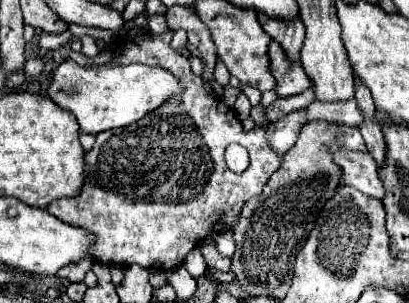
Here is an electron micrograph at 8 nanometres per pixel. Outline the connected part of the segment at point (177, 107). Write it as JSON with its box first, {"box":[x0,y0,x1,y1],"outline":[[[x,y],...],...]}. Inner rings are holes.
{"box":[47,29,281,271],"outline":[[[167,29],[165,33],[133,33],[127,35],[121,43],[121,53],[113,57],[109,65],[131,65],[131,63],[143,63],[143,65],[157,65],[167,71],[171,71],[177,81],[181,81],[183,91],[177,97],[171,97],[165,105],[157,107],[155,113],[147,113],[143,119],[119,127],[109,129],[97,135],[97,141],[91,151],[85,153],[85,183],[77,197],[61,197],[47,205],[47,211],[55,215],[57,219],[85,227],[91,233],[97,235],[95,247],[91,251],[93,259],[99,263],[117,263],[117,265],[141,265],[145,269],[155,271],[169,271],[183,263],[185,255],[197,247],[203,239],[209,235],[215,235],[223,229],[229,229],[235,225],[241,207],[247,199],[259,195],[271,177],[273,171],[279,169],[281,157],[271,151],[267,139],[265,139],[265,127],[253,129],[251,133],[243,133],[241,121],[235,117],[233,109],[229,115],[229,107],[223,99],[213,97],[207,89],[201,77],[197,77],[189,61],[173,51],[169,47],[169,39],[173,37],[173,29]],[[231,141],[239,141],[249,151],[251,163],[243,173],[233,173],[223,159],[225,147]],[[225,215],[225,223],[219,223],[219,219]]]}

